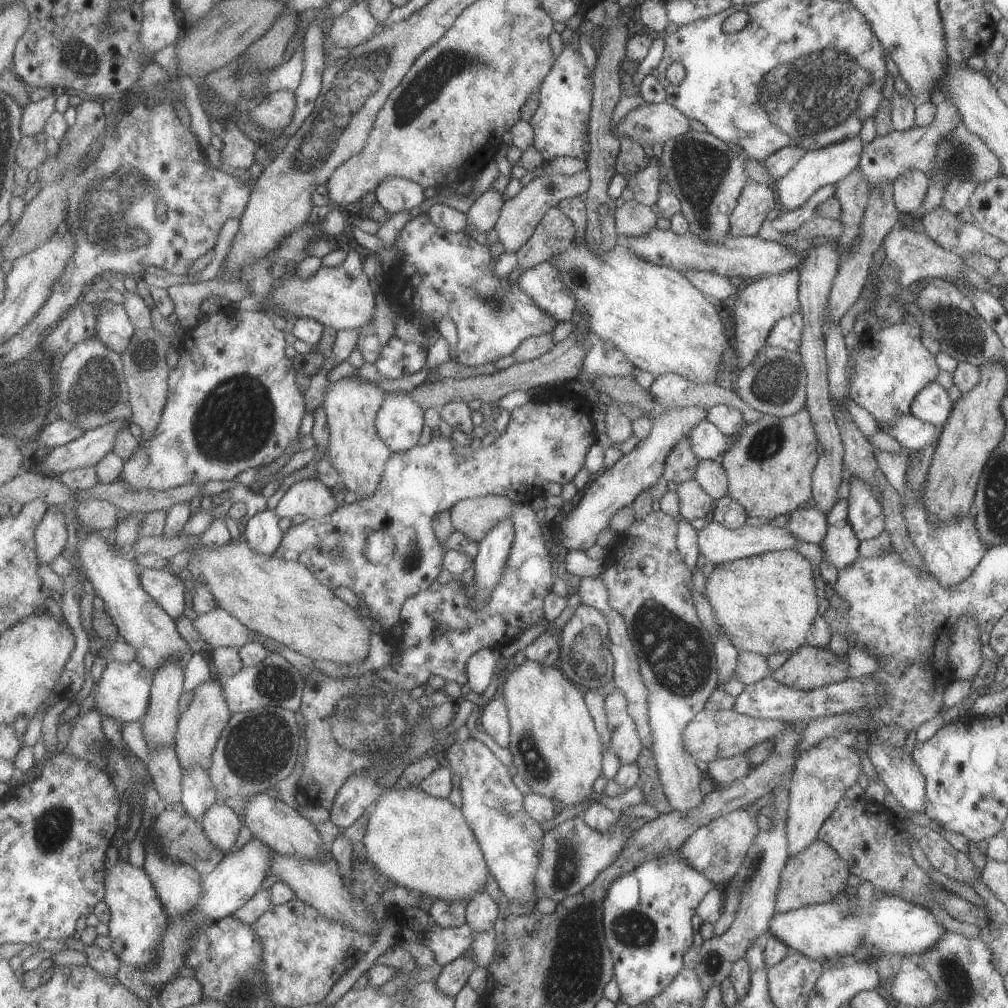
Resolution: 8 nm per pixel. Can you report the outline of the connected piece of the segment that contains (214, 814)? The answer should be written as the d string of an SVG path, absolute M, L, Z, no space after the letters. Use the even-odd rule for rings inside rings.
M219 802L213 804L204 816L204 829L211 842L224 853L235 848L241 828L245 823L239 820L237 812Z

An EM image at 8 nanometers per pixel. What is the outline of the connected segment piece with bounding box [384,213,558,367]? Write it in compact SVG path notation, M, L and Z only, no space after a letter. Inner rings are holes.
M424 213L406 223L396 235L395 244L400 264L387 270L384 292L398 301L400 312L419 328L427 323L420 318L422 312L430 316L433 324L431 328L435 327L438 320L443 320L443 316L451 318L458 336L457 362L468 367L492 364L505 356L513 355L524 340L545 333L551 334L557 326L558 322L535 304L535 300L526 294L518 281L511 282L508 277L499 278L495 274L497 262L491 256L490 244L479 244L467 230L453 232L441 228L429 214Z

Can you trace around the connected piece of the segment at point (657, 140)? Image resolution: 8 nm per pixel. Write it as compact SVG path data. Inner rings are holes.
M665 101L644 102L628 111L615 126L610 126L610 133L618 142L620 138L629 138L649 151L653 144L662 145L696 127L678 108Z

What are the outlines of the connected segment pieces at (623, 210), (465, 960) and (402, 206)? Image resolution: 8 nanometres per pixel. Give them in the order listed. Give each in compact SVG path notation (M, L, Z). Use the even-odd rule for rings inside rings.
M635 199L625 201L614 210L614 223L621 239L638 237L655 227L658 214L654 207L648 207Z
M465 951L457 960L445 965L443 971L436 978L438 987L447 994L457 996L469 982L469 976L477 970L477 961L474 954Z
M399 175L390 176L381 182L375 190L375 196L391 214L421 206L427 200L422 184Z

